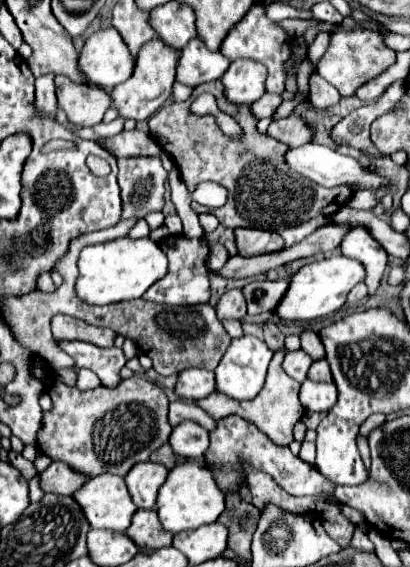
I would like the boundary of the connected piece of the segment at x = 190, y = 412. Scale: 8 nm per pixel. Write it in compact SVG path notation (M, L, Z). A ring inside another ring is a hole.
M174 401L170 403L170 413L168 413L168 421L172 427L176 427L178 423L186 421L186 419L196 419L202 427L206 427L208 431L216 429L216 421L212 421L204 411L200 411L200 407L196 407L194 403L188 401Z

